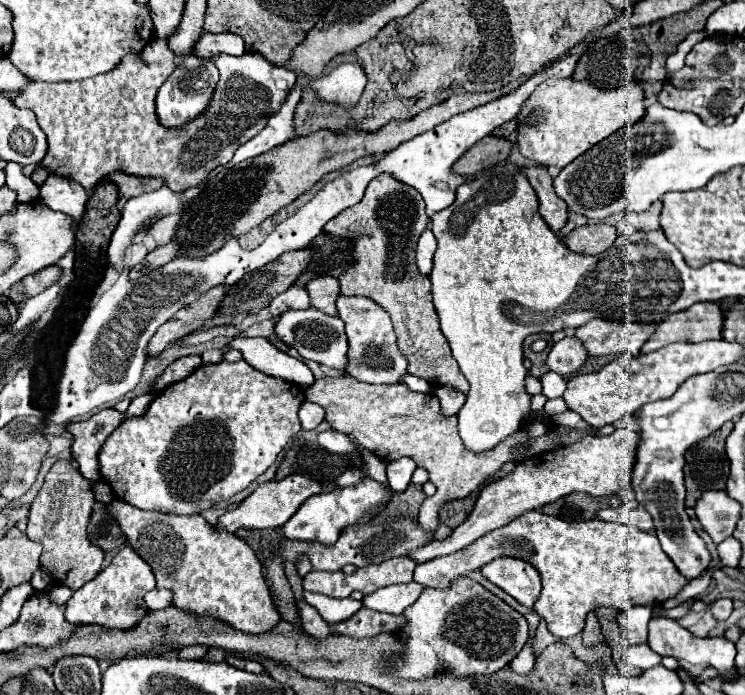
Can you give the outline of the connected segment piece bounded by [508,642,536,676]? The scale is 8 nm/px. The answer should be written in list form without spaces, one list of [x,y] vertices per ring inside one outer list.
[[[528,642],[528,644],[524,646],[524,650],[522,650],[508,666],[510,666],[514,672],[526,676],[526,674],[532,672],[534,662],[536,662],[536,658],[534,658],[534,654],[532,654],[532,642]]]

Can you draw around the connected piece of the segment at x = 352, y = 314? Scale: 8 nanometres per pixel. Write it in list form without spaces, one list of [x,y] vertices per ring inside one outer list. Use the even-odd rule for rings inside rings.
[[[342,294],[336,300],[336,308],[338,308],[338,316],[346,324],[346,334],[348,334],[348,344],[350,344],[350,350],[348,350],[350,364],[348,364],[346,374],[368,384],[402,382],[408,368],[408,360],[396,346],[396,334],[394,334],[388,312],[366,296],[342,296]]]

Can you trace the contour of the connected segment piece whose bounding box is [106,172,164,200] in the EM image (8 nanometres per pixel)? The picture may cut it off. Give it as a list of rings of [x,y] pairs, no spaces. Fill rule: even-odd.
[[[120,172],[108,174],[106,180],[116,184],[118,192],[120,192],[120,198],[128,198],[128,200],[134,198],[134,196],[140,196],[144,192],[154,192],[164,184],[158,178],[132,178],[132,176],[120,174]]]

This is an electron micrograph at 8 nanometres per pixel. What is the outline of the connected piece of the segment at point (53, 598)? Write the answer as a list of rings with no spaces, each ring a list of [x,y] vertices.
[[[54,586],[54,588],[50,590],[50,594],[48,594],[50,602],[54,602],[54,604],[58,604],[58,606],[66,604],[70,596],[72,596],[72,590],[68,590],[68,588],[64,588],[64,586]]]

